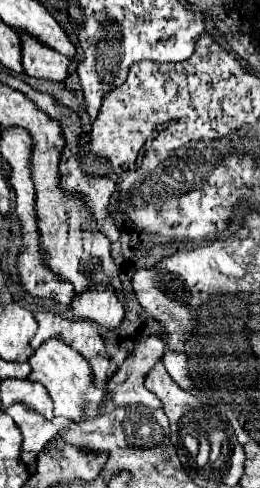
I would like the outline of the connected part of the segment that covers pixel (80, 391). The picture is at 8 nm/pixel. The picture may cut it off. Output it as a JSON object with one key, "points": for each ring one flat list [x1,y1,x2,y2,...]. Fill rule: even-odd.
{"points":[[51,337,39,349,35,349,27,363,33,369,27,379,31,383,41,383,47,389,55,403,55,415,63,415,71,421,81,421,81,417,99,415,99,405,105,397,105,391,95,385,95,375,91,371,89,361,81,353,71,349,67,343,63,343,63,339],[83,405,87,407,87,413,81,413]]}

